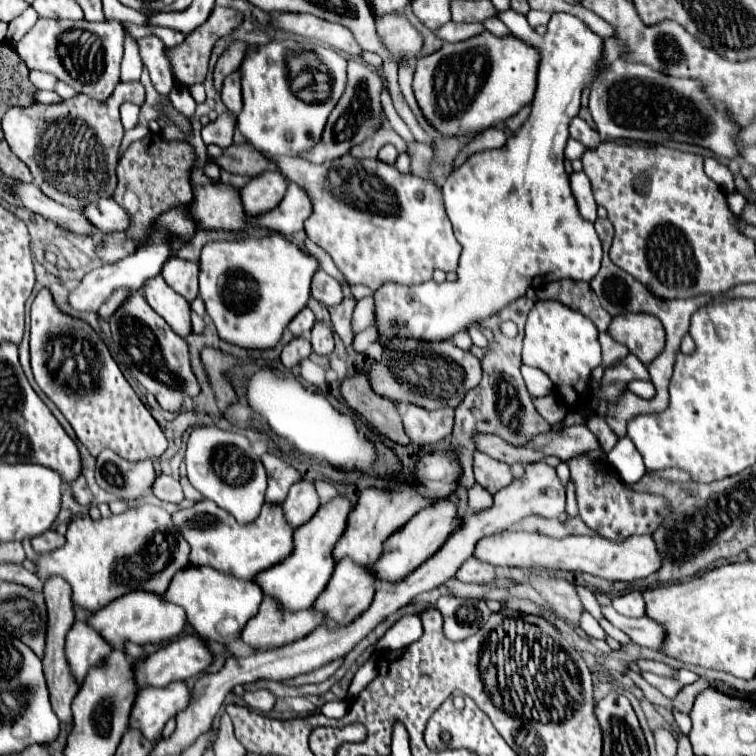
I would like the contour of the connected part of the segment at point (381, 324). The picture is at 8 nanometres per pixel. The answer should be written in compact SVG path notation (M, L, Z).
M509 4L499 8L499 20L507 24L515 38L533 46L541 56L531 114L505 146L471 154L463 166L447 176L443 184L445 210L455 238L463 246L459 278L455 282L437 284L429 280L413 286L387 282L375 290L375 324L383 344L393 338L451 340L457 332L525 296L531 286L527 276L539 276L541 286L545 276L547 282L561 278L589 282L599 272L601 242L593 224L577 212L569 176L563 168L563 150L569 140L569 122L581 108L581 90L597 76L603 40L567 12L551 16L545 36L533 32L525 16Z

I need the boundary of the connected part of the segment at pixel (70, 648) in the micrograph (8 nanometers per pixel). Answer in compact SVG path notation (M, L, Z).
M75 622L65 640L65 656L77 684L85 674L111 654L111 646L87 622Z

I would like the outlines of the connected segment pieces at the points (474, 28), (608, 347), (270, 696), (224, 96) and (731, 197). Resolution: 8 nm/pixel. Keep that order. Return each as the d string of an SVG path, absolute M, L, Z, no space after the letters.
M449 22L449 24L445 24L443 28L437 30L437 36L443 38L445 42L461 42L461 40L473 38L481 32L485 32L485 26L481 26L481 24L455 24L455 22Z
M607 332L599 334L599 342L601 342L601 354L603 354L603 366L611 366L615 360L623 358L629 354L629 350L625 346L621 346L619 342L615 342L613 338L609 338Z
M261 688L261 690L255 690L255 692L245 692L243 700L245 700L247 704L259 704L261 712L269 712L269 710L273 710L273 704L275 704L277 698L275 698L273 692Z
M239 70L225 78L223 90L221 90L221 100L231 112L237 114L241 110L241 74L239 74Z
M731 192L731 194L727 194L727 202L729 202L731 212L739 216L741 210L743 210L743 206L747 204L747 198L743 194L739 194L739 192Z

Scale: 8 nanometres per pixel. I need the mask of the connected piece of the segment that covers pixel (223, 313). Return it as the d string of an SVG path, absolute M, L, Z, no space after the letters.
M271 234L265 238L207 242L201 250L199 268L201 268L199 270L201 298L205 302L207 314L211 316L221 340L241 348L249 348L249 350L269 350L277 346L291 318L307 306L311 276L319 266L311 254L299 250L281 234Z

